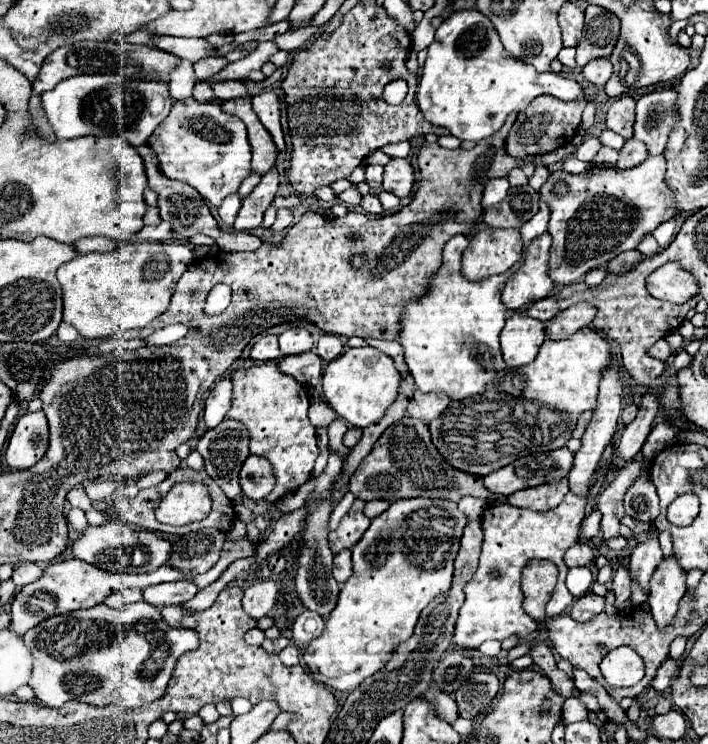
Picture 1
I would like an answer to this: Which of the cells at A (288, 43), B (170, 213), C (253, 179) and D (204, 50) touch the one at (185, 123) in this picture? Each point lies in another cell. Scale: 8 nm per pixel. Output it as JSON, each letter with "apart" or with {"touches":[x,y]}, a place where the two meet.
{"A":"apart","B":{"touches":[175,179]},"C":{"touches":[244,180]},"D":"apart"}

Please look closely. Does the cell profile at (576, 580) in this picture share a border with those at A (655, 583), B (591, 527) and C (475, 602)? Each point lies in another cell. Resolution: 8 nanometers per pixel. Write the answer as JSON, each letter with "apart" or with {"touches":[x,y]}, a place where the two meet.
{"A":"apart","B":"apart","C":{"touches":[566,585]}}

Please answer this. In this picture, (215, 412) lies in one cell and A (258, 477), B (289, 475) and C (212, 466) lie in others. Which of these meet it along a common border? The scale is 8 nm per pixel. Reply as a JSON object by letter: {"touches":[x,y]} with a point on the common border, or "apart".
{"A":"apart","B":{"touches":[231,395]},"C":{"touches":[217,425]}}

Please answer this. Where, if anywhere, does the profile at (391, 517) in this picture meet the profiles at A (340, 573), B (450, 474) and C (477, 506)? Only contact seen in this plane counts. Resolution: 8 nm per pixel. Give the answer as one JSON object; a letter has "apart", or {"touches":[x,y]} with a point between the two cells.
{"A":{"touches":[352,567]},"B":{"touches":[425,496]},"C":{"touches":[462,511]}}

